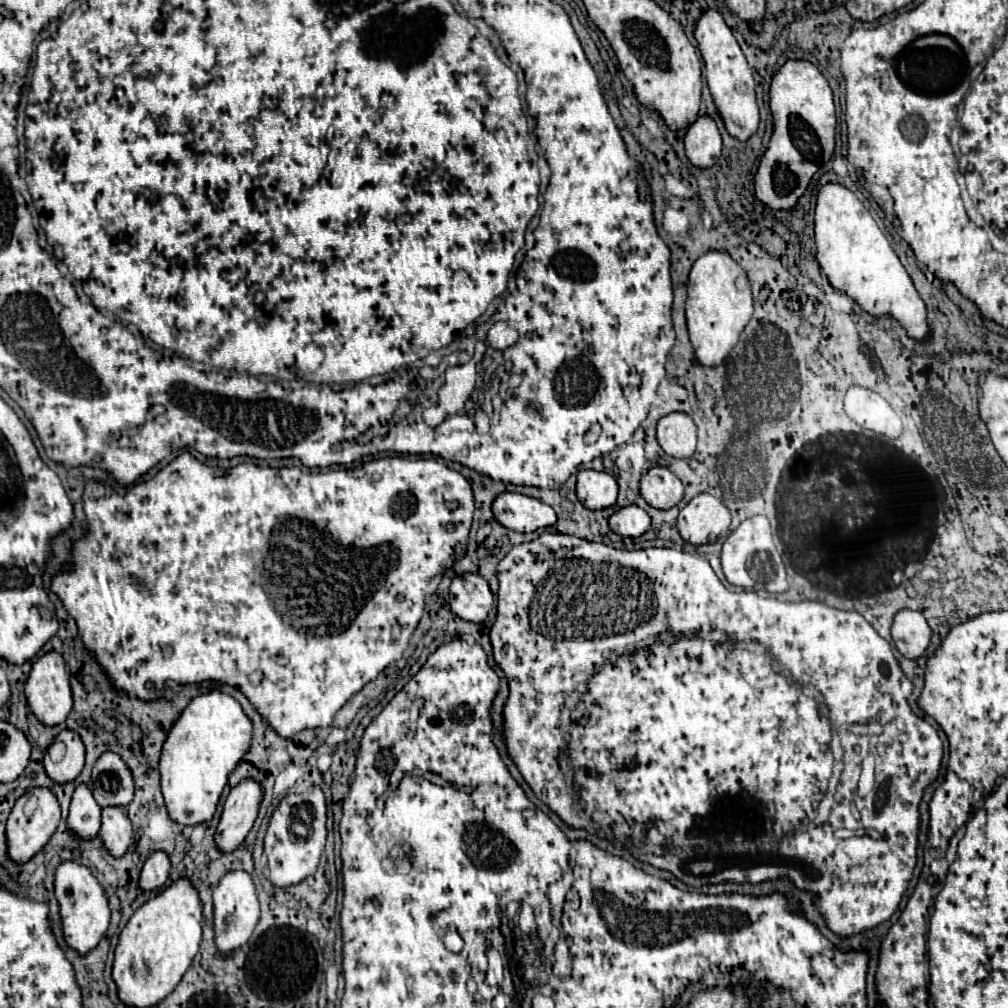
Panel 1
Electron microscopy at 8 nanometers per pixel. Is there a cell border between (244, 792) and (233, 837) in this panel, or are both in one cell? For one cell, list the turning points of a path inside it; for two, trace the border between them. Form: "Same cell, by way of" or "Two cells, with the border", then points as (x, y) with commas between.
Same cell, by way of (238, 815)

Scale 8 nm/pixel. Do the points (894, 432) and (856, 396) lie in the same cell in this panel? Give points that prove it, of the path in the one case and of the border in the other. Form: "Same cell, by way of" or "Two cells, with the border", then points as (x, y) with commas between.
Same cell, by way of (877, 415)

